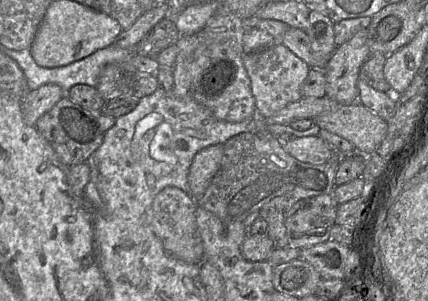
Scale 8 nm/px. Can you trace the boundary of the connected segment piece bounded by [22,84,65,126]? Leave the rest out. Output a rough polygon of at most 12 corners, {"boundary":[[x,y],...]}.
{"boundary":[[56,84],[31,90],[22,101],[24,122],[37,120],[64,96]]}

